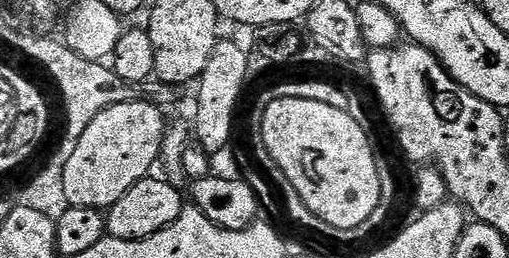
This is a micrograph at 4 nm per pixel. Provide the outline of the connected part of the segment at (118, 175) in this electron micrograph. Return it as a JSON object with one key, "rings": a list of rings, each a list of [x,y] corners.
{"rings":[[[152,103],[115,104],[98,113],[78,140],[74,156],[65,164],[66,199],[70,206],[85,206],[103,211],[112,206],[136,182],[149,177],[151,168],[164,148],[165,111]]]}

